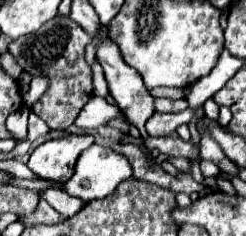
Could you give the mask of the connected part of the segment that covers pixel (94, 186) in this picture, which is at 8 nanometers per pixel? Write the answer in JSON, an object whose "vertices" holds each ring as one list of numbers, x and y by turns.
{"vertices":[[94,144,80,154,76,162,76,172,64,184,64,190,70,196,78,196,84,202,90,202,106,198,120,182,130,176,132,168,122,154]]}

